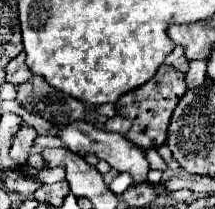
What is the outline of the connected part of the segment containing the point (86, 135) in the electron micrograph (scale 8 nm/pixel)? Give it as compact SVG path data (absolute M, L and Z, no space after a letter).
M77 120L77 122L71 122L71 124L67 124L67 126L57 126L57 124L53 124L53 128L57 130L57 136L69 146L71 152L81 154L81 156L97 156L97 158L109 162L111 168L115 168L115 170L119 170L119 172L129 172L129 174L133 176L133 182L135 182L135 184L147 180L149 164L147 164L147 160L145 160L145 152L143 152L141 148L137 148L135 144L131 144L129 140L125 140L125 136L99 130L99 128L95 128L93 124L89 124L89 122L85 122L85 120Z

